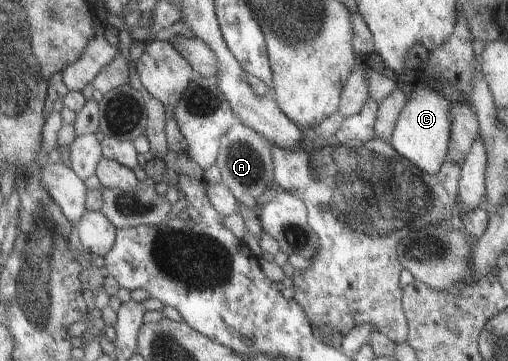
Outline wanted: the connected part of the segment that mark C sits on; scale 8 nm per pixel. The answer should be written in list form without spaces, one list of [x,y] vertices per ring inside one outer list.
[[[420,75],[415,88],[406,99],[387,143],[412,166],[418,167],[424,176],[434,174],[445,161],[447,144],[450,140],[451,118],[448,116],[451,109],[450,101],[443,98],[434,89],[428,87]]]

